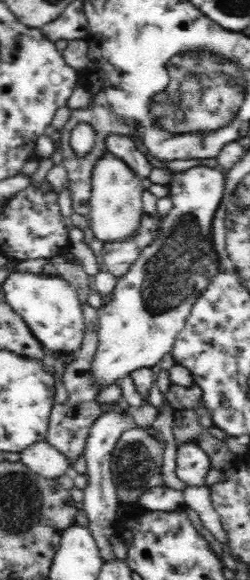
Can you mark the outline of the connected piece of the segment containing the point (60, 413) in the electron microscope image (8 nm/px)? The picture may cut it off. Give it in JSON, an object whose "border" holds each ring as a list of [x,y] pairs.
{"border":[[[88,304],[83,307],[83,315],[86,325],[81,346],[74,351],[72,363],[68,364],[64,373],[62,373],[62,385],[68,391],[68,400],[64,401],[64,403],[54,402],[51,405],[47,428],[44,432],[45,440],[64,455],[70,470],[74,463],[84,455],[86,440],[94,421],[102,417],[104,413],[108,413],[108,411],[115,411],[116,413],[121,413],[121,415],[129,415],[130,411],[130,405],[123,397],[114,403],[96,401],[98,393],[102,391],[102,385],[96,381],[93,373],[95,371],[94,357],[96,357],[98,349],[99,316],[97,310]]]}

